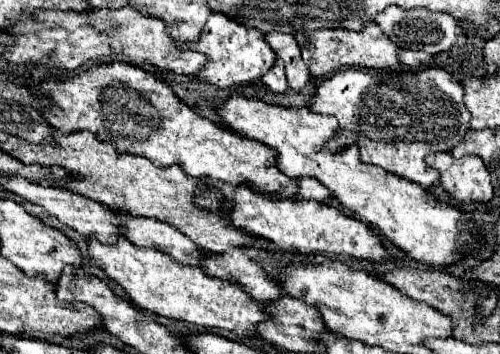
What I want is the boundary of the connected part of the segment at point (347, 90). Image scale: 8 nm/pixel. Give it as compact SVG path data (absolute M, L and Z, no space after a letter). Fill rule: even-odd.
M438 66L426 68L422 72L368 72L368 70L338 72L318 86L316 100L312 102L310 110L336 116L340 130L352 134L352 138L360 146L362 162L390 170L392 174L406 178L422 186L424 190L440 180L438 170L430 168L424 162L424 158L434 152L452 150L470 130L470 112L464 106L464 88L450 72Z

